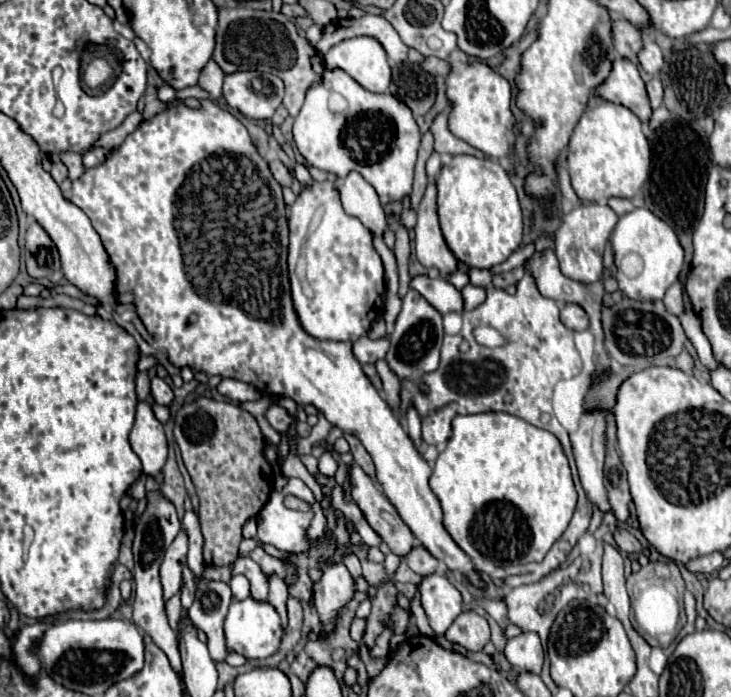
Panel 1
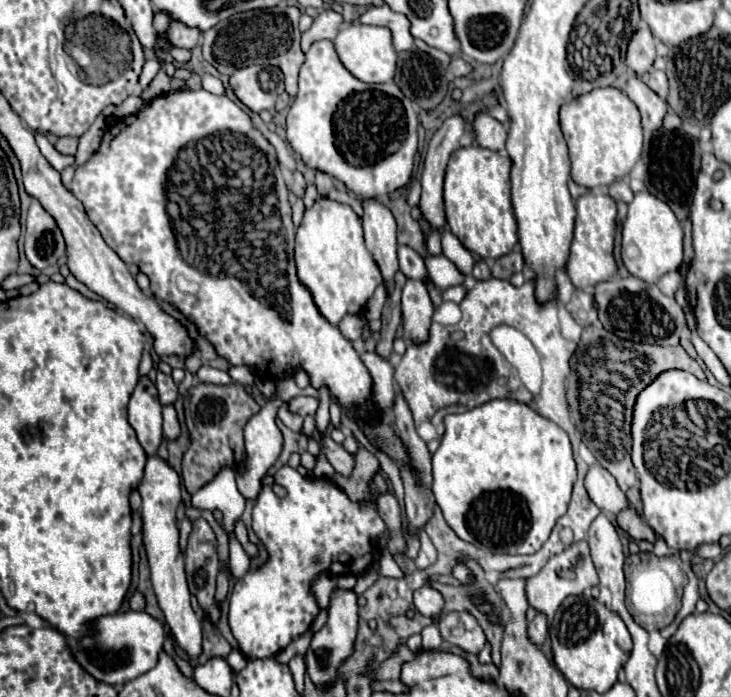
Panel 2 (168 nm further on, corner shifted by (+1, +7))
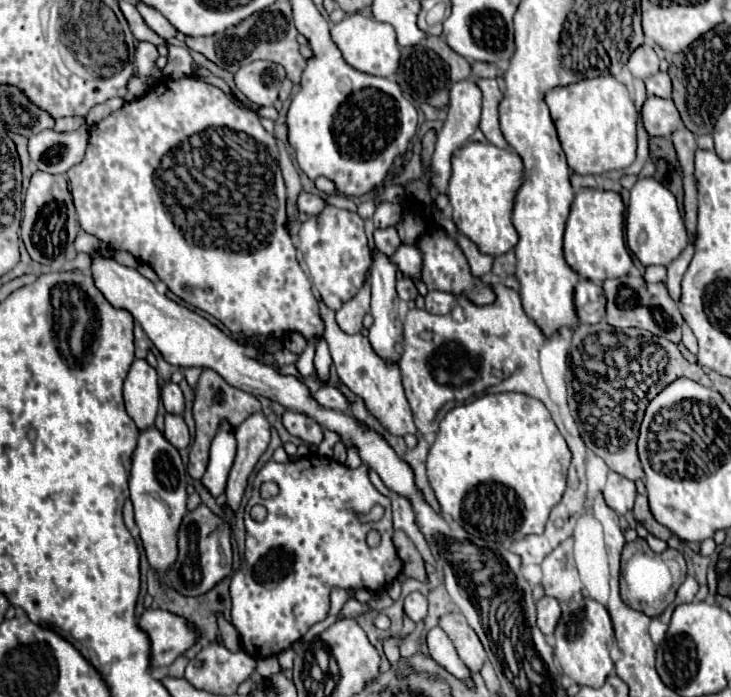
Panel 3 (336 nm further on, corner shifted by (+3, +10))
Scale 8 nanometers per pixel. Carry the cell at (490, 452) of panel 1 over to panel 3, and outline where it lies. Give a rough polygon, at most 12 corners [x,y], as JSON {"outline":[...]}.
{"outline":[[547,407],[451,409],[427,457],[471,537],[545,531],[571,451]]}

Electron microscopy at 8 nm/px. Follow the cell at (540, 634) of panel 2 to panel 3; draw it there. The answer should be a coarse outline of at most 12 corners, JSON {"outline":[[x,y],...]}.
{"outline":[[553,597],[537,603],[537,627],[543,635],[555,631],[561,605]]}

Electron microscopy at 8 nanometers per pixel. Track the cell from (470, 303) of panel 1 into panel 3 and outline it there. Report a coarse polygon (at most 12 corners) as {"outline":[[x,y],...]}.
{"outline":[[429,291],[425,309],[429,313],[449,313],[453,293]]}

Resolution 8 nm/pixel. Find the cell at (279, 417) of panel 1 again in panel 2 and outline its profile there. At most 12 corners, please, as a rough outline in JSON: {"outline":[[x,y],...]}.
{"outline":[[299,396],[289,402],[291,412],[315,416],[319,400]]}

